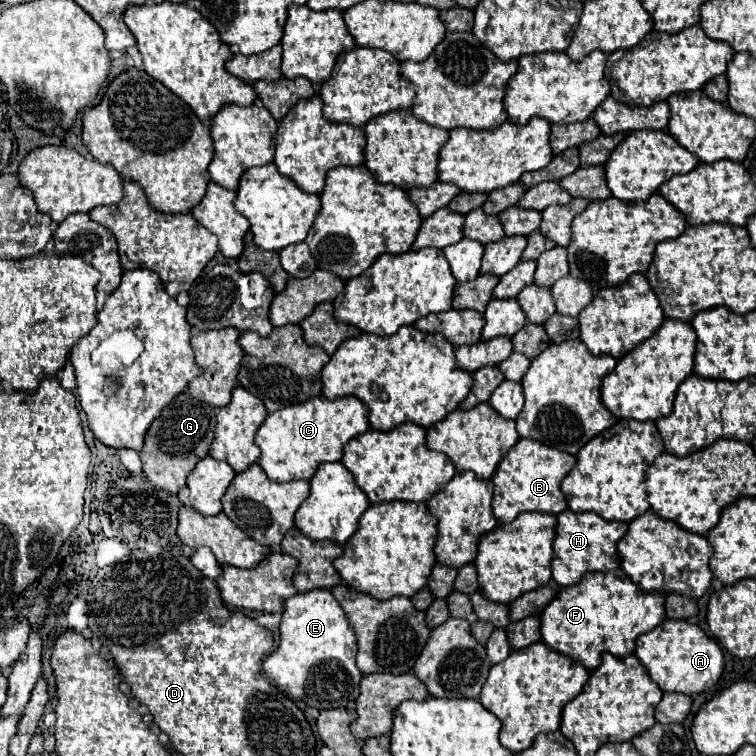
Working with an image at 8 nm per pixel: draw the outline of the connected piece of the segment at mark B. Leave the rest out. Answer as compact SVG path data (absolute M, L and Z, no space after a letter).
M520 438L508 454L498 464L492 484L494 484L494 500L492 512L500 524L512 522L520 512L546 512L558 514L568 508L566 496L560 490L562 478L574 468L576 458L568 452L560 452L556 448L544 446L530 438Z

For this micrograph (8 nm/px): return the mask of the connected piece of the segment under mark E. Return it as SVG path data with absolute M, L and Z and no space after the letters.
M316 588L284 600L280 644L262 662L262 672L294 702L324 708L354 708L360 670L356 668L356 636L330 590Z

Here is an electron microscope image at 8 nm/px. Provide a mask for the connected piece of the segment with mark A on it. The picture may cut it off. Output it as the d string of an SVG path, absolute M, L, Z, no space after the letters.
M666 618L658 628L638 636L634 654L662 692L682 692L688 696L704 692L716 684L724 668L724 656L718 642L708 638L700 626L688 624L686 620Z

